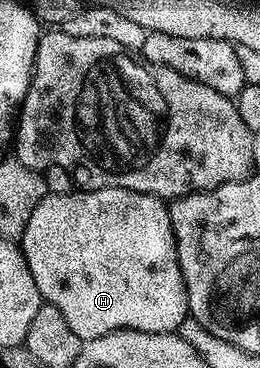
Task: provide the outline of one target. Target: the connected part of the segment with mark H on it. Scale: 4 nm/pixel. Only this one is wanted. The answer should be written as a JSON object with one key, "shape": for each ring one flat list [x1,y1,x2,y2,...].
{"shape":[[108,187,98,191,74,189,70,195,46,194,45,199,39,201,39,205,35,205,35,213,31,213,31,221,27,221,27,229,21,234,19,240,19,250,25,254,27,269,31,269,31,277,35,277,35,285,39,285,42,300,55,305,55,309,59,309,59,313,63,313,67,325,71,325,75,337,79,337,83,341,103,337,112,331,130,330,143,333,163,333,164,335,177,333,180,332,183,321,190,318,187,289,183,281,181,266,177,260,177,242,173,237,169,208,166,200,159,199,155,195,139,193,122,187]]}

